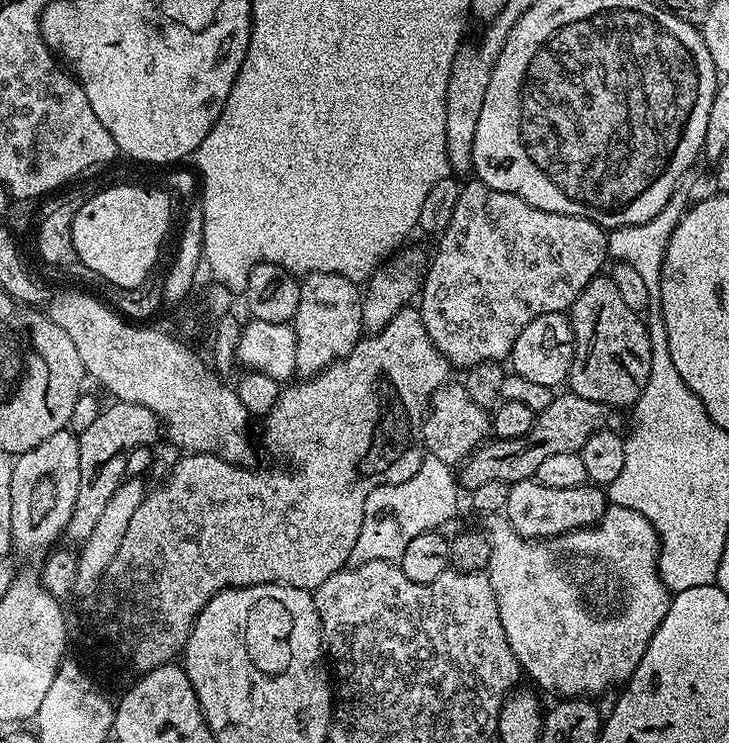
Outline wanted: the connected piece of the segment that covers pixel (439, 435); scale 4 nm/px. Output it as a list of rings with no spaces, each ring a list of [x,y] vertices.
[[[449,382],[432,394],[428,410],[424,413],[424,447],[427,455],[442,458],[450,466],[459,465],[468,459],[490,432],[490,416],[478,402],[470,398],[463,383]]]

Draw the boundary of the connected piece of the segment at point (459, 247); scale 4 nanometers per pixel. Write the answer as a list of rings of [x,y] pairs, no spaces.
[[[472,178],[469,184],[465,183],[458,194],[458,206],[454,206],[454,218],[450,218],[450,226],[446,226],[444,232],[439,233],[438,240],[440,245],[436,248],[436,253],[431,253],[430,259],[426,264],[426,271],[422,277],[420,291],[418,293],[418,311],[422,318],[422,326],[426,326],[426,334],[430,334],[430,338],[434,342],[434,346],[438,346],[438,350],[448,359],[449,365],[453,369],[467,370],[475,364],[490,364],[500,362],[511,357],[512,347],[518,338],[518,334],[522,334],[522,330],[530,322],[534,322],[534,318],[538,318],[542,314],[550,314],[551,312],[567,313],[574,301],[578,298],[578,294],[582,294],[582,290],[592,280],[593,276],[601,275],[604,260],[609,259],[608,255],[608,232],[601,228],[599,224],[592,220],[587,220],[581,216],[567,216],[566,214],[558,214],[557,212],[547,212],[538,206],[530,206],[522,198],[518,198],[509,192],[502,190],[494,190],[490,186],[486,186],[482,181]]]

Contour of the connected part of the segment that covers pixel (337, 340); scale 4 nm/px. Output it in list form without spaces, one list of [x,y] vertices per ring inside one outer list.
[[[329,272],[307,273],[300,280],[300,301],[296,319],[291,321],[291,326],[296,332],[294,372],[297,377],[317,376],[335,360],[350,354],[365,331],[362,322],[362,292],[357,281]]]

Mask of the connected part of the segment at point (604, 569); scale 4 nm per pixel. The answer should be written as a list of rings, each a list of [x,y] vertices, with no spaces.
[[[616,504],[605,507],[600,521],[590,528],[576,528],[572,532],[564,532],[560,536],[550,536],[543,540],[528,540],[525,536],[518,535],[507,519],[500,514],[493,515],[488,522],[486,535],[490,542],[490,562],[486,575],[494,590],[494,598],[498,602],[498,618],[502,618],[502,630],[506,630],[506,640],[510,642],[510,650],[514,650],[523,675],[529,676],[537,684],[537,689],[545,688],[546,691],[553,692],[556,698],[576,698],[581,694],[592,694],[588,692],[601,694],[627,682],[634,674],[638,662],[642,662],[642,654],[646,654],[646,646],[650,646],[654,630],[658,630],[662,618],[666,618],[670,599],[670,589],[661,580],[657,564],[660,556],[660,538],[655,527],[636,510]]]

